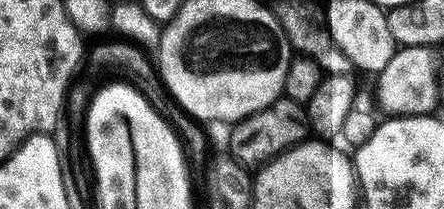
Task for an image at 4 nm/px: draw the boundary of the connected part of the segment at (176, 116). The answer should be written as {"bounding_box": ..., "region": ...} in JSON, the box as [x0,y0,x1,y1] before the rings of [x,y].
{"bounding_box":[67,40,205,163],"region":[[[116,40],[117,42],[101,42],[98,46],[88,47],[87,61],[83,66],[83,73],[70,85],[67,95],[67,122],[69,118],[69,130],[73,134],[80,135],[85,129],[85,111],[90,98],[97,93],[102,84],[108,84],[114,80],[125,82],[149,101],[150,106],[160,114],[168,126],[177,133],[181,139],[181,148],[185,152],[186,159],[190,163],[204,163],[205,158],[205,134],[200,125],[173,99],[172,94],[161,80],[161,75],[155,65],[154,59],[140,46],[134,45],[128,40]]]}

